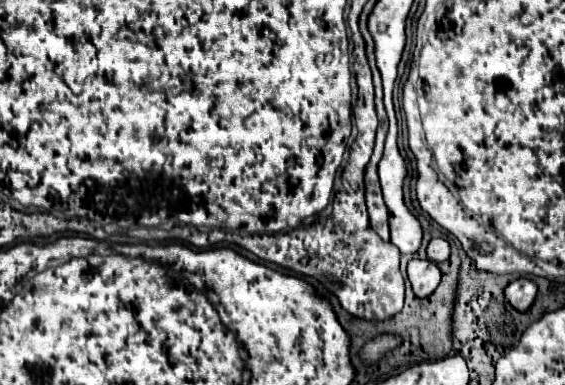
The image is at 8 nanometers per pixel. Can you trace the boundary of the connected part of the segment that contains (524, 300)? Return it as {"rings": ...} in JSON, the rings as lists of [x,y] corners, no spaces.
{"rings":[[[519,277],[513,283],[507,285],[505,289],[505,299],[517,309],[517,311],[527,311],[531,307],[531,303],[535,301],[537,295],[537,285],[527,279],[527,277]]]}

